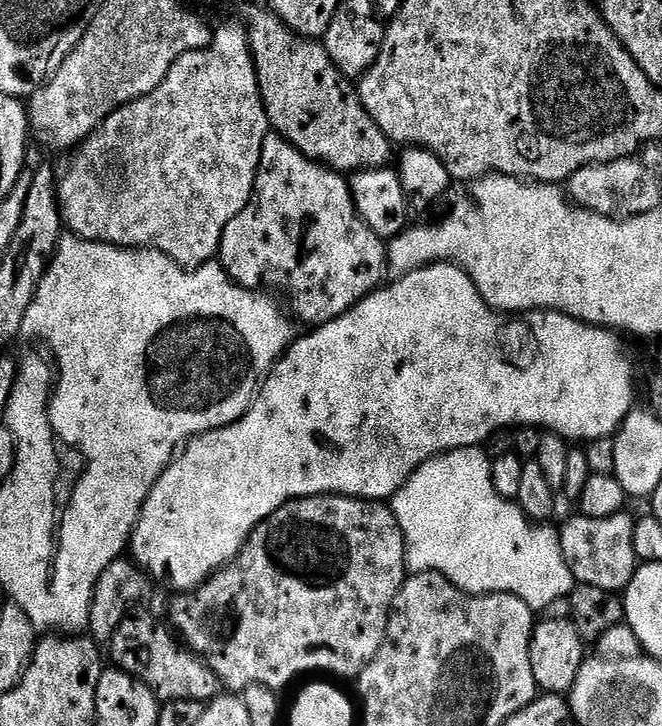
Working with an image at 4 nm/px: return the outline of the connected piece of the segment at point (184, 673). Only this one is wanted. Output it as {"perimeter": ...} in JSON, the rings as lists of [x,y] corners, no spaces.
{"perimeter":[[[133,610],[122,618],[110,641],[111,663],[141,680],[157,700],[203,700],[211,702],[221,695],[222,685],[210,666],[178,639],[177,633],[152,612]]]}

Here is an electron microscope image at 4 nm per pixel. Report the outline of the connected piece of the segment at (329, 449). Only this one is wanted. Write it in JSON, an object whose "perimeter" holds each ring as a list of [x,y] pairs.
{"perimeter":[[[429,264],[427,268],[403,273],[390,284],[377,288],[372,295],[365,300],[359,300],[349,312],[336,320],[309,331],[312,332],[309,336],[304,336],[301,340],[299,337],[265,376],[256,401],[241,420],[235,420],[225,428],[216,428],[189,440],[183,451],[168,465],[150,490],[130,541],[131,559],[153,581],[161,580],[162,583],[177,588],[175,591],[180,594],[199,588],[219,568],[226,567],[239,556],[242,546],[261,522],[291,500],[301,500],[307,496],[356,496],[359,500],[388,502],[427,460],[433,460],[444,452],[453,452],[455,448],[483,445],[501,430],[523,426],[547,430],[569,442],[591,442],[603,440],[619,432],[620,425],[628,413],[633,411],[632,399],[636,396],[636,380],[632,377],[632,360],[628,357],[627,346],[619,340],[621,337],[613,329],[584,324],[564,312],[537,310],[507,316],[485,302],[472,279],[458,264]]]}

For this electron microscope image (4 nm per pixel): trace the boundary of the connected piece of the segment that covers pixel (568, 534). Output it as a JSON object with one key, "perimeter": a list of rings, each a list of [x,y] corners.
{"perimeter":[[[627,511],[614,514],[610,518],[590,518],[589,516],[573,514],[564,525],[559,525],[562,554],[566,558],[566,566],[570,566],[570,574],[576,584],[598,586],[598,590],[610,590],[617,594],[623,593],[624,589],[628,587],[638,567],[638,561],[634,554],[636,520],[628,515]]]}

